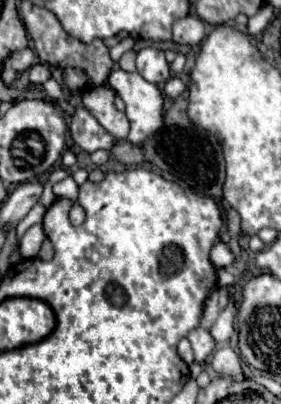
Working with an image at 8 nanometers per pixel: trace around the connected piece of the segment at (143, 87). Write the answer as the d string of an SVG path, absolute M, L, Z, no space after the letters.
M114 69L108 77L108 83L126 103L126 115L130 121L128 141L130 143L146 143L164 125L164 95L162 95L160 87L154 83L148 83L138 73L128 73L122 69Z

